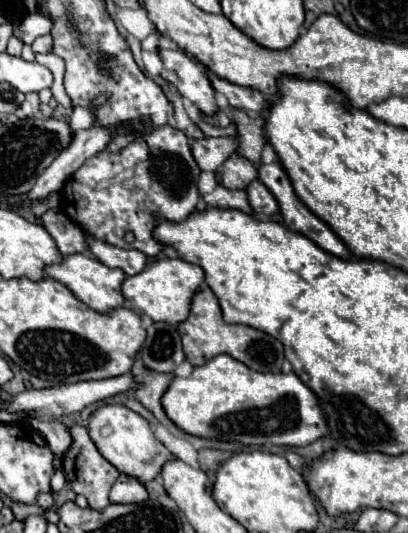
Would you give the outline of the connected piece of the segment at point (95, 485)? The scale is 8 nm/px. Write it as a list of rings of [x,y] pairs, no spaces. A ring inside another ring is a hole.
[[[74,424],[70,428],[72,432],[72,444],[68,448],[68,452],[64,454],[62,458],[62,468],[64,468],[64,474],[68,478],[68,482],[72,484],[72,490],[76,494],[84,494],[88,498],[88,504],[92,510],[104,510],[110,500],[108,500],[108,494],[110,494],[110,488],[112,484],[118,480],[120,472],[98,452],[98,448],[94,446],[90,434],[88,434],[88,428],[86,426],[80,426],[80,424]]]

